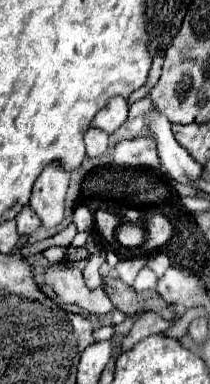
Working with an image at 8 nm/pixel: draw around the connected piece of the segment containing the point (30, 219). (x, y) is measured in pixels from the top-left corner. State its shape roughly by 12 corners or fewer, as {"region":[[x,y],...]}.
{"region":[[32,208],[16,216],[18,234],[30,236],[40,226]]}

